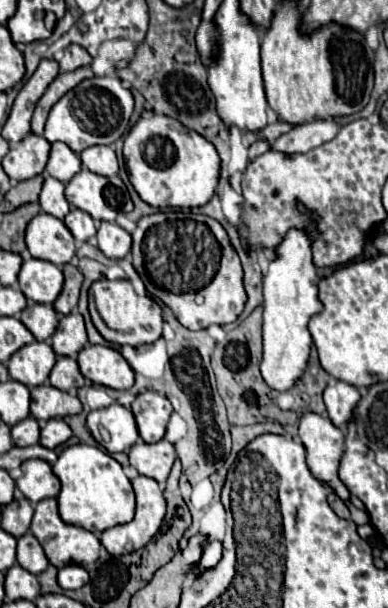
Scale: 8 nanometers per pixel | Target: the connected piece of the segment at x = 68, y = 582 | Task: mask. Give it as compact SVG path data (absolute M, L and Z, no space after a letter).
M64 566L58 572L58 584L64 590L78 590L84 584L88 584L88 580L90 580L90 576L88 576L86 568L82 568L82 566Z

